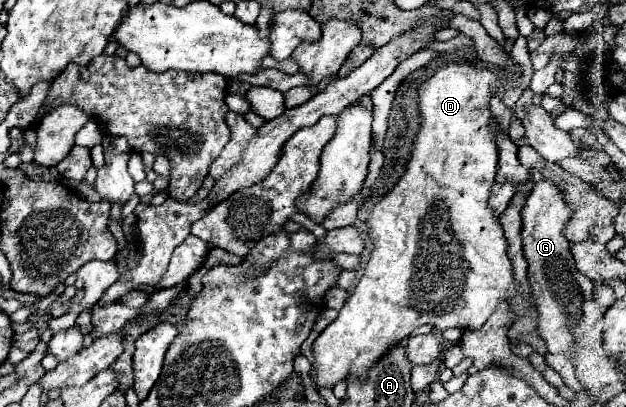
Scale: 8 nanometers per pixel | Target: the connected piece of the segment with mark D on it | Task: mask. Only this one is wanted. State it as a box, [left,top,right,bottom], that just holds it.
[310,60,526,390]

